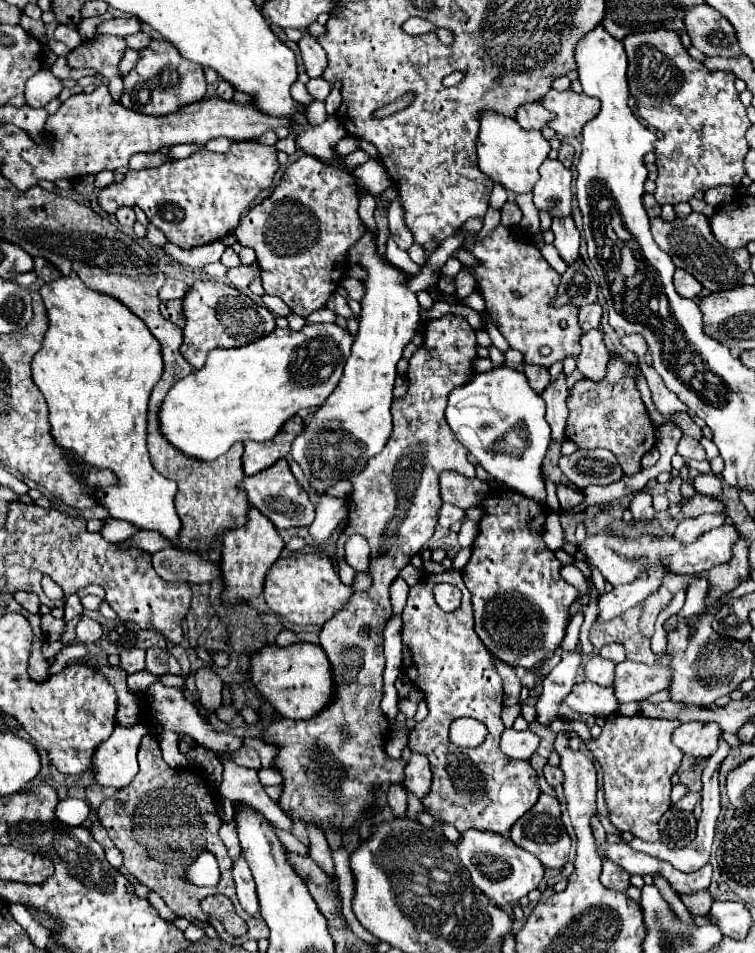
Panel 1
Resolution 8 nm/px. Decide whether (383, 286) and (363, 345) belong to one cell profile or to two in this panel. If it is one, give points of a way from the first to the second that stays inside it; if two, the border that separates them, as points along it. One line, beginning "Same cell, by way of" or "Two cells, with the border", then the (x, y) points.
Same cell, by way of (377, 316)

